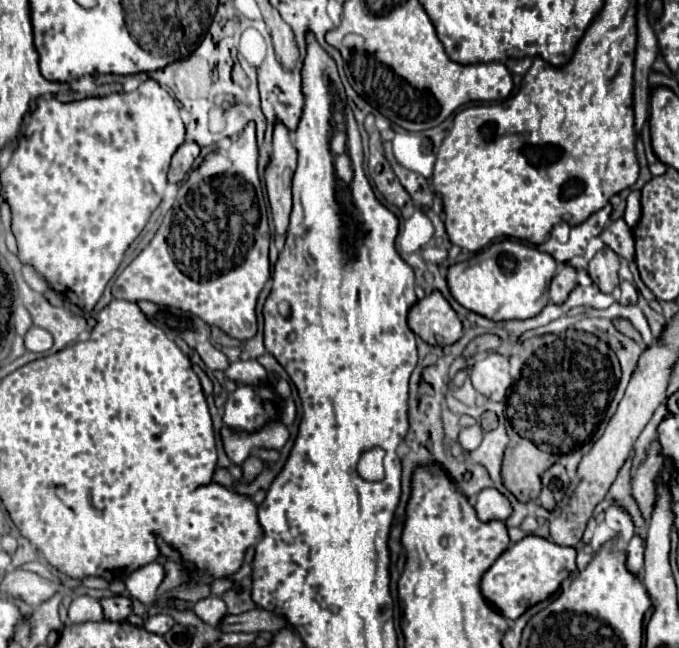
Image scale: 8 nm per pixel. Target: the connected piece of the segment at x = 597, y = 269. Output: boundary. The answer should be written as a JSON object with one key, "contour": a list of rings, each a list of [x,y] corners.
{"contour":[[[604,248],[604,250],[596,252],[596,256],[588,264],[588,274],[602,292],[610,294],[618,286],[618,274],[616,274],[618,262],[616,260],[618,260],[618,256],[614,252],[610,252],[610,248]]]}

